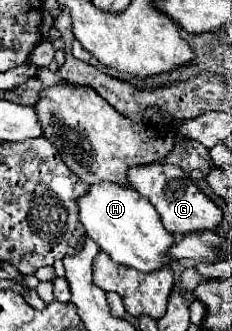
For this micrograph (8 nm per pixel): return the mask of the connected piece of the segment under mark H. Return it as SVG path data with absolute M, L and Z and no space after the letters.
M111 182L89 186L89 194L79 198L79 220L99 250L109 254L117 264L131 266L139 272L155 272L175 262L169 254L169 248L175 244L175 236L163 228L155 206L131 186L123 188Z

